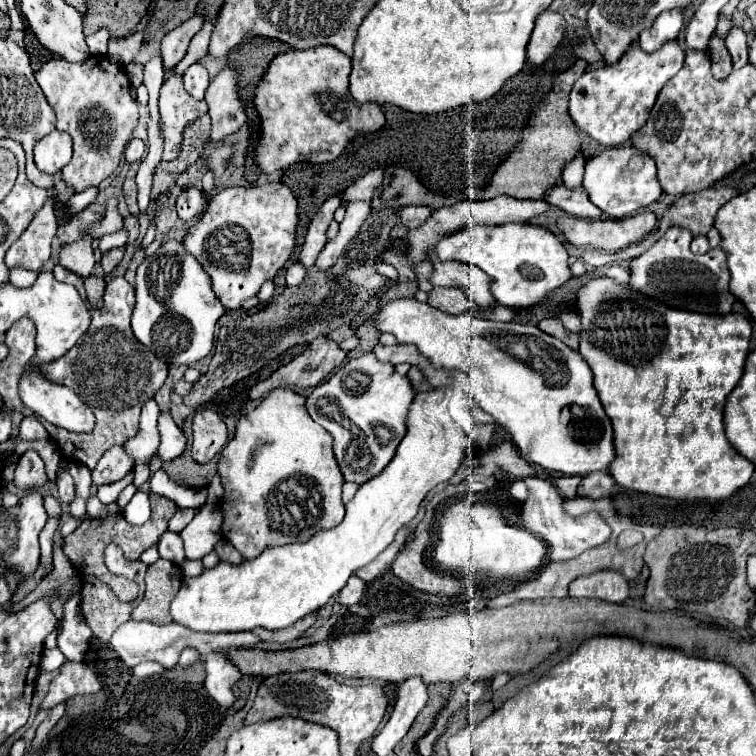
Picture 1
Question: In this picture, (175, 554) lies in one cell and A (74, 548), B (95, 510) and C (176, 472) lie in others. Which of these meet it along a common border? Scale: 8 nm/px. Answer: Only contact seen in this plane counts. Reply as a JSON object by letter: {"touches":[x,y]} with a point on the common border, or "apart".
{"A":{"touches":[160,536]},"B":"apart","C":"apart"}

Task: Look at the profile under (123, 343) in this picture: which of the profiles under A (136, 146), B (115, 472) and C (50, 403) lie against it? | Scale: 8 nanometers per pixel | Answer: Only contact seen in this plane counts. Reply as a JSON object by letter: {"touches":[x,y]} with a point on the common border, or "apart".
{"A":"apart","B":{"touches":[104,452]},"C":{"touches":[83,401]}}

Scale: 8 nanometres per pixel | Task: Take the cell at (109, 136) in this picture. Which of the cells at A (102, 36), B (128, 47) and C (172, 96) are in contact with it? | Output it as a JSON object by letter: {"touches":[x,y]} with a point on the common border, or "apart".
{"A":{"touches":[99,56]},"B":{"touches":[114,61]},"C":"apart"}

